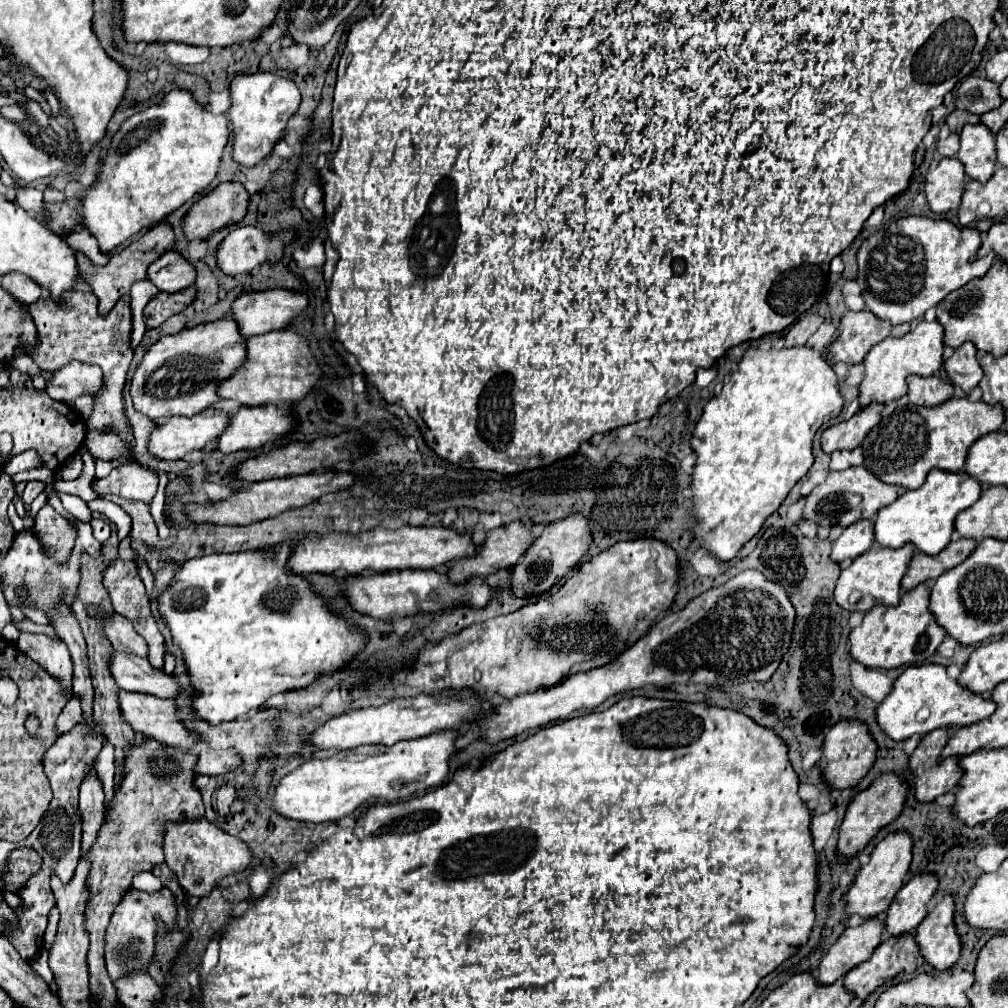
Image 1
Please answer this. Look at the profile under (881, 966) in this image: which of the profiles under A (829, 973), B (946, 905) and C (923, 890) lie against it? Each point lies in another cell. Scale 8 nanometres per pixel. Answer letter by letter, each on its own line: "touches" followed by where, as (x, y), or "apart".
A: touches (864, 961)
B: touches (917, 946)
C: touches (898, 936)

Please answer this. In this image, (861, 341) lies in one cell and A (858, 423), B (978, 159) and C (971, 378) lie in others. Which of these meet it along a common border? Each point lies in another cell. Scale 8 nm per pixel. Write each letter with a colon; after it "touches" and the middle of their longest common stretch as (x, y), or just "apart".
A: apart
B: apart
C: apart

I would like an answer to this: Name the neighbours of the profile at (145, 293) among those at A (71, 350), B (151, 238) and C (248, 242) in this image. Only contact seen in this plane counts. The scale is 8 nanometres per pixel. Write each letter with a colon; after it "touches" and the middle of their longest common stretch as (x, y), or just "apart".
A: touches (132, 321)
B: touches (135, 282)
C: apart

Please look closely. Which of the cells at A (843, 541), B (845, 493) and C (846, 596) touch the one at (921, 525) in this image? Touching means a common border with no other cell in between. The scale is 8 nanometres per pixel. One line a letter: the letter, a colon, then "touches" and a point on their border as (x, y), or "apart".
A: touches (872, 532)
B: touches (885, 505)
C: touches (896, 548)

